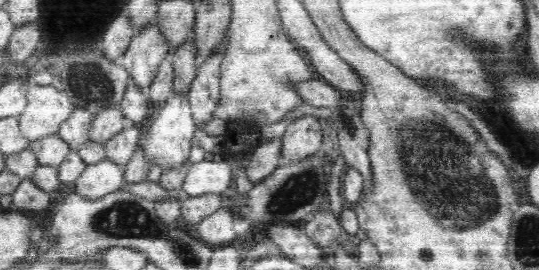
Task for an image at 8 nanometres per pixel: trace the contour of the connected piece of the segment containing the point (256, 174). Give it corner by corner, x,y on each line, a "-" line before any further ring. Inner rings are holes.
281,137
259,145
245,168
246,176
253,184
266,179
282,162

